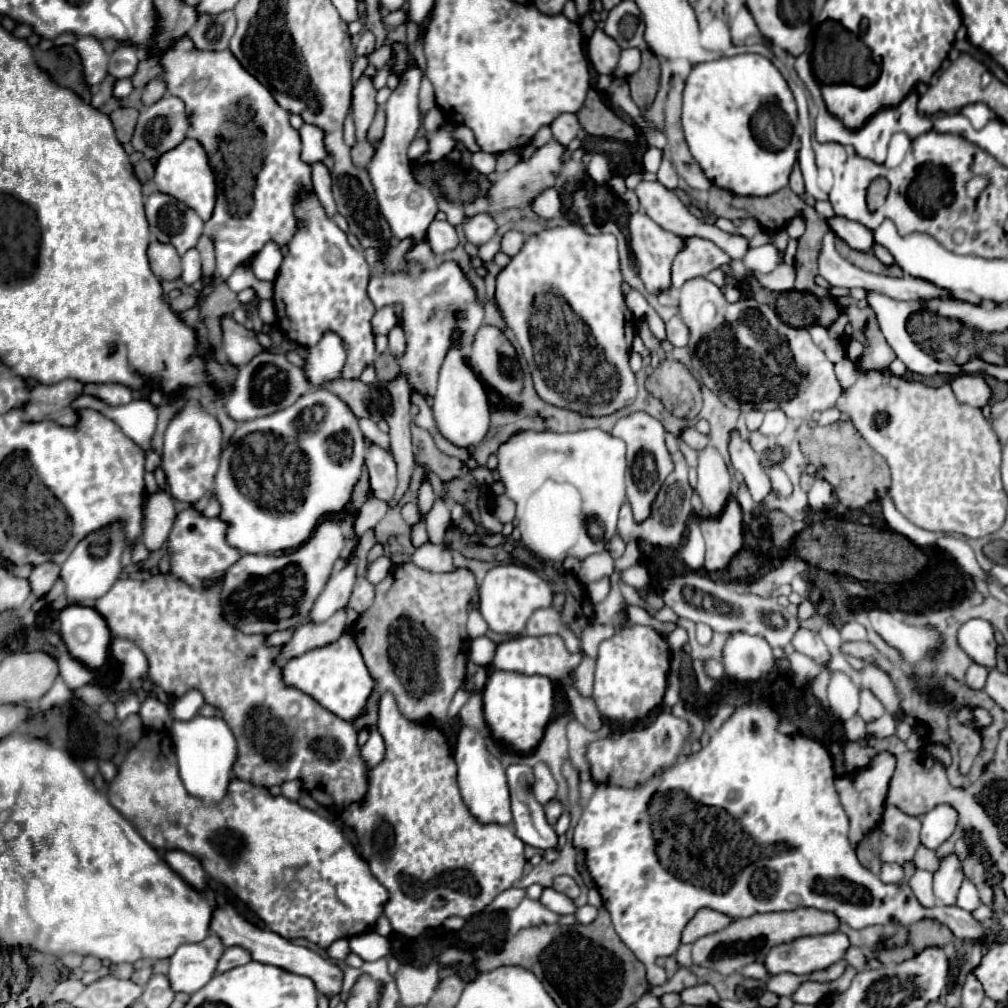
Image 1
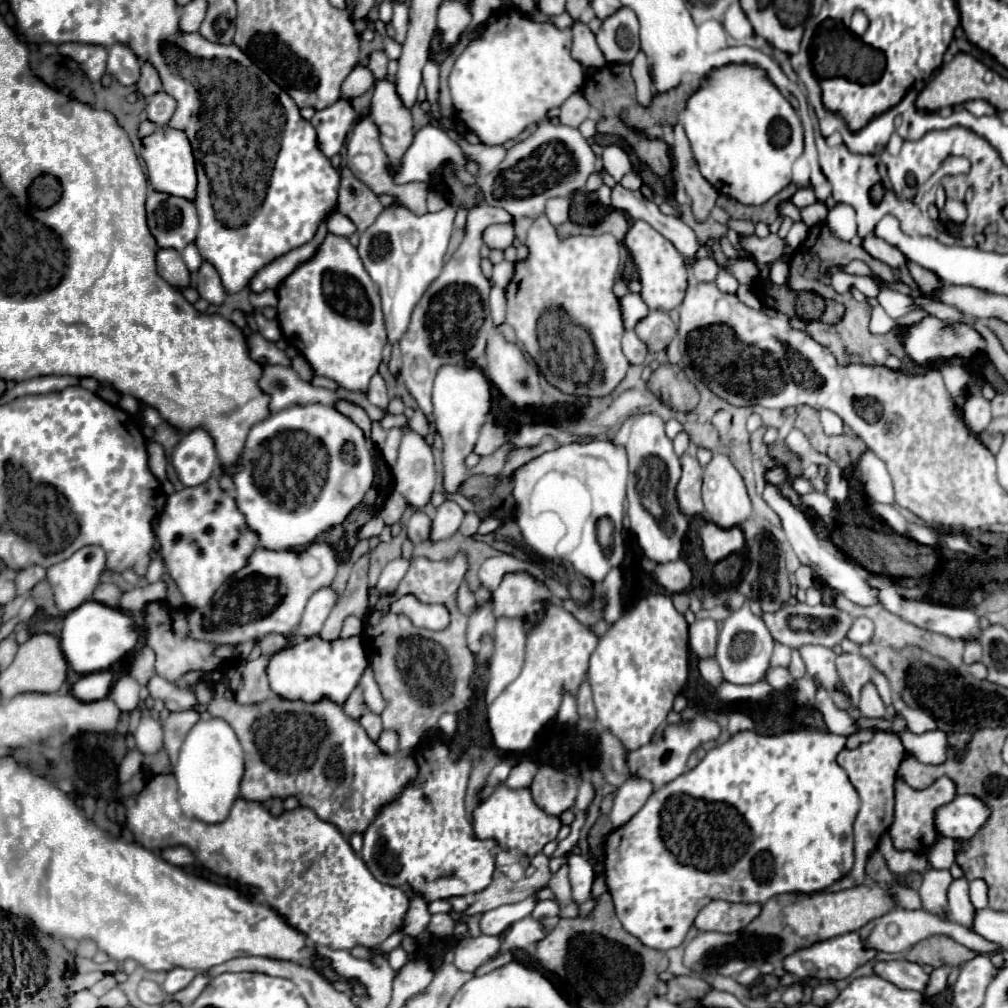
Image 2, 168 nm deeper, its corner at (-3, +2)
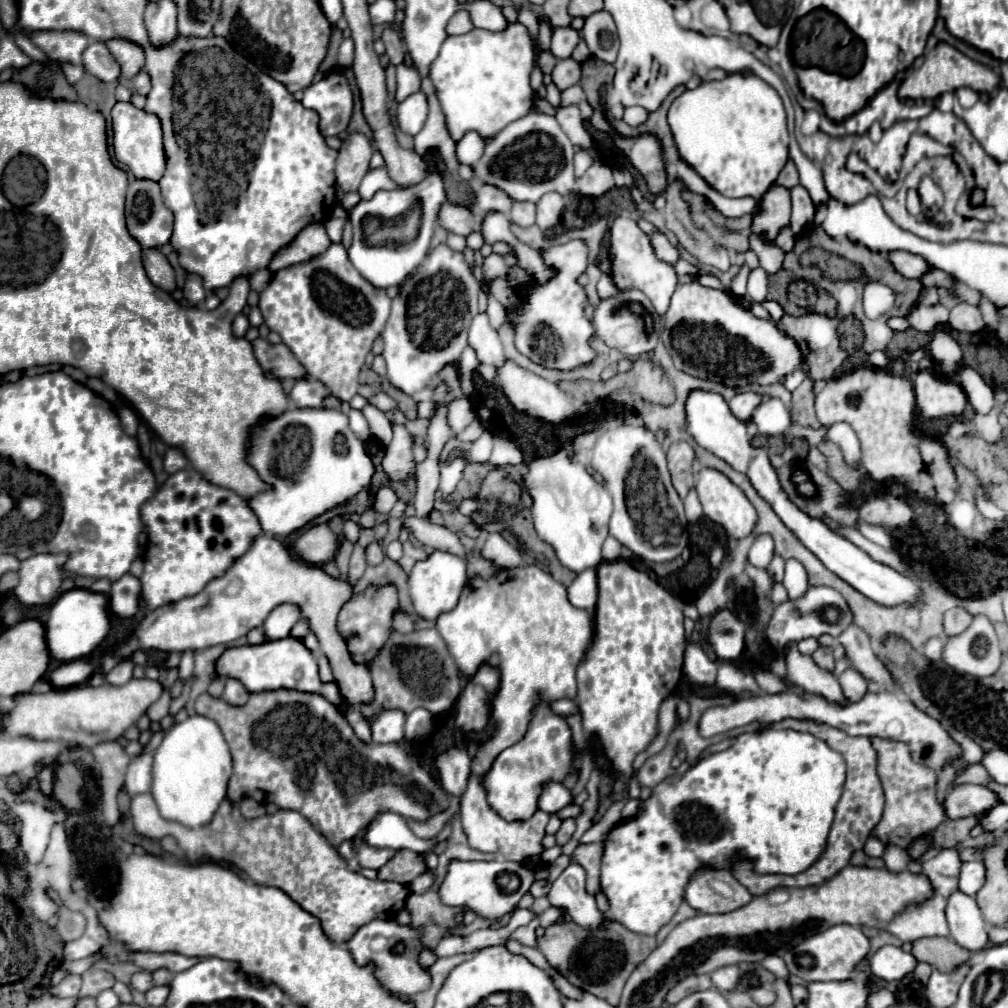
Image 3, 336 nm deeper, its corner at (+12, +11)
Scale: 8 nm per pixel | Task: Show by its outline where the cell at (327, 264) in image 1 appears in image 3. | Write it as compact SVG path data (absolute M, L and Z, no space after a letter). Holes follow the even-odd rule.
M330 244L322 256L310 262L278 270L260 294L260 310L266 326L280 334L282 342L312 378L326 384L344 402L350 402L360 386L358 372L372 350L372 342L384 330L390 304L392 300L386 292L372 288L356 272L342 244Z

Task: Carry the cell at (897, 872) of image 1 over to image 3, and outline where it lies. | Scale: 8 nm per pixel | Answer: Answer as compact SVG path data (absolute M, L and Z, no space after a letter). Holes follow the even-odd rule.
M870 836L868 840L866 840L866 844L864 844L864 854L866 856L882 856L884 854L884 844L878 840L878 838L874 838L874 836Z

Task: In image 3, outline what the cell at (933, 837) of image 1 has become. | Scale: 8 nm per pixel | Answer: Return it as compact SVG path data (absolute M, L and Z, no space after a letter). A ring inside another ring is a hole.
M956 786L948 792L944 808L948 818L956 820L968 814L980 814L984 810L990 810L992 806L1000 804L998 794L992 792L988 786Z

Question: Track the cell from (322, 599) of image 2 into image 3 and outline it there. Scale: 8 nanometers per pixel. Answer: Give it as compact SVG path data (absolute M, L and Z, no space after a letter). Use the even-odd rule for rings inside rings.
M292 604L276 606L262 624L262 630L268 640L280 640L290 636L292 626L300 620L300 610Z

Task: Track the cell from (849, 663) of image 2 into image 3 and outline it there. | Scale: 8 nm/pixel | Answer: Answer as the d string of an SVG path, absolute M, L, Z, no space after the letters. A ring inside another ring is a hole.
M820 646L820 648L812 654L812 660L814 660L820 668L824 668L824 670L828 670L828 672L834 670L834 656L832 656L832 650L830 650L830 648Z

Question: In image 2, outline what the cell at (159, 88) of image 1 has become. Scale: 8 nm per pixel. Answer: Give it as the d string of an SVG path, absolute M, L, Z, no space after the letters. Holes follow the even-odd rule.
M143 63L141 79L139 79L137 87L139 87L143 97L151 97L151 95L155 95L155 93L159 93L163 89L161 79L159 79L159 75L157 75L157 71L155 71L155 67L151 63Z

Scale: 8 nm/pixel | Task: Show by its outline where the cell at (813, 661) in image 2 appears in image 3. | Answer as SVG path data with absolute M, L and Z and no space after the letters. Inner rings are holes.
M794 644L786 656L786 668L794 686L800 686L814 696L824 696L824 700L832 700L834 704L846 704L836 676L818 668L810 656L802 656Z

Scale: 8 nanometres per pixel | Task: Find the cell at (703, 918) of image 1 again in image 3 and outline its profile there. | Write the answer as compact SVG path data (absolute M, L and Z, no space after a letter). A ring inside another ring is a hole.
M704 866L692 874L686 886L686 902L704 914L732 912L752 900L752 894L730 870Z

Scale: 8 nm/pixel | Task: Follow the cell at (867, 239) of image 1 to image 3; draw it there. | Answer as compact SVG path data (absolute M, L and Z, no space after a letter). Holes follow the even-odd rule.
M900 250L890 252L888 258L894 264L894 268L906 278L920 278L930 270L930 264L922 256L916 256L910 252L900 252Z

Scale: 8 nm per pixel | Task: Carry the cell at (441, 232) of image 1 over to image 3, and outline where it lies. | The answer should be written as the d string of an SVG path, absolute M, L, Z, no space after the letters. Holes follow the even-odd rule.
M350 134L336 160L336 180L344 192L356 192L372 158L372 146L364 134Z

